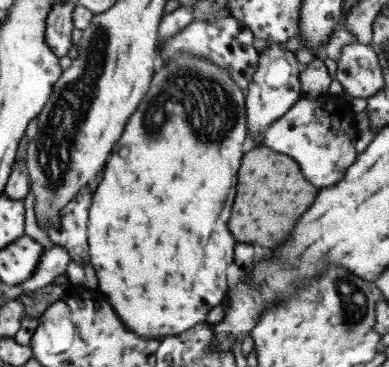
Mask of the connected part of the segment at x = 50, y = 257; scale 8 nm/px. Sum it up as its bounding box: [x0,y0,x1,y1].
[18,246,69,293]

